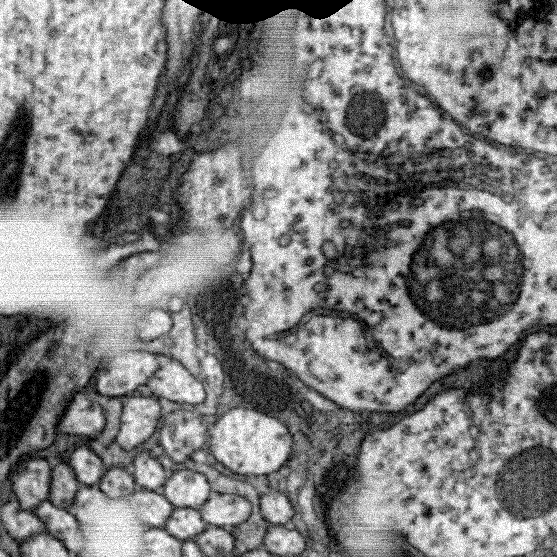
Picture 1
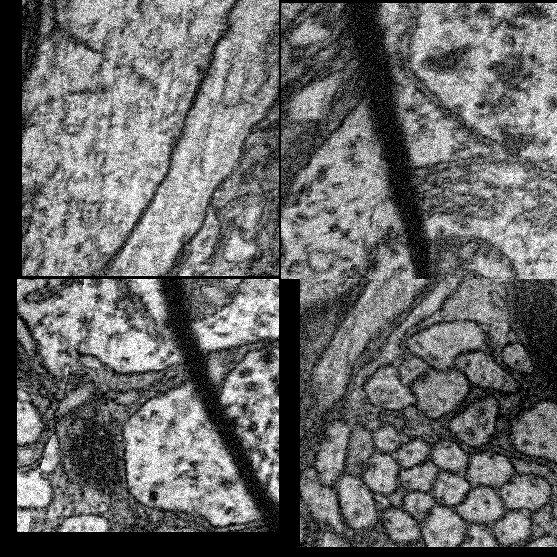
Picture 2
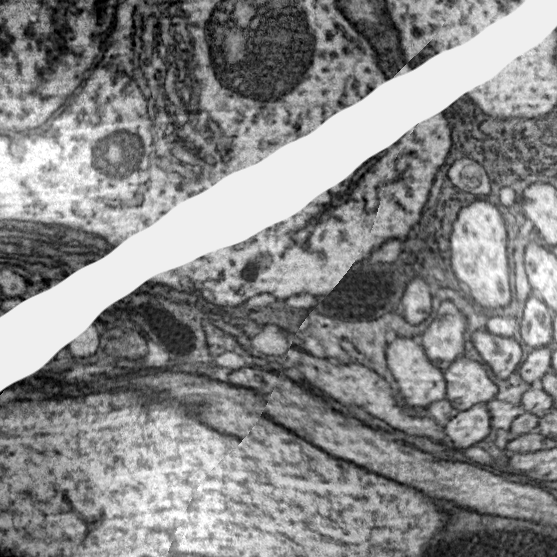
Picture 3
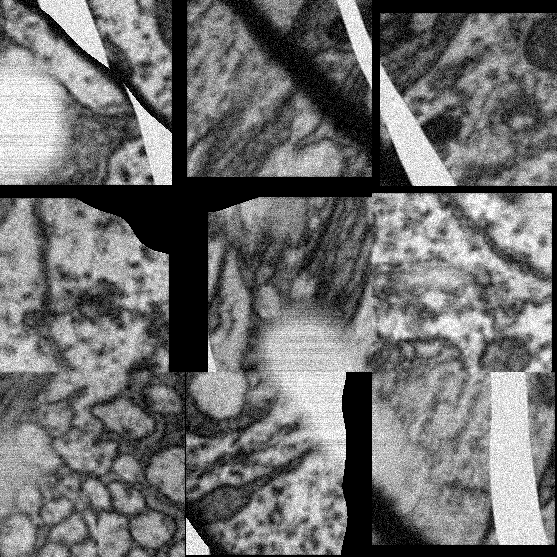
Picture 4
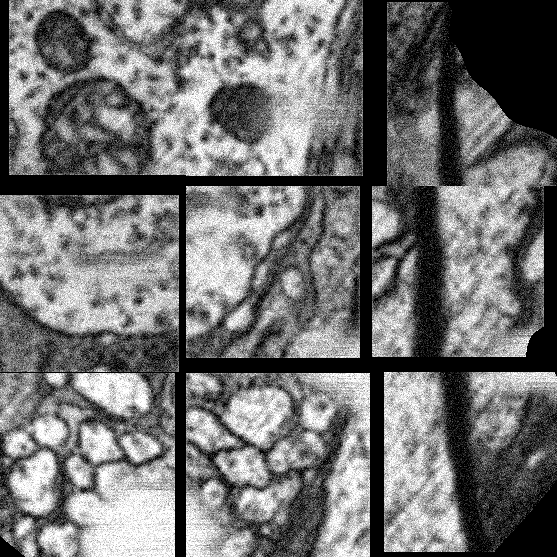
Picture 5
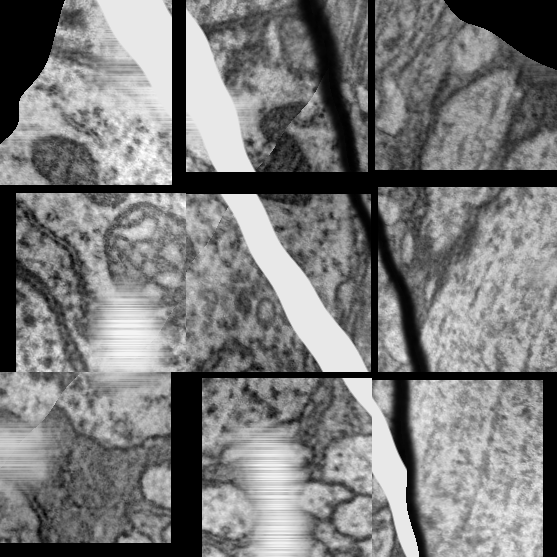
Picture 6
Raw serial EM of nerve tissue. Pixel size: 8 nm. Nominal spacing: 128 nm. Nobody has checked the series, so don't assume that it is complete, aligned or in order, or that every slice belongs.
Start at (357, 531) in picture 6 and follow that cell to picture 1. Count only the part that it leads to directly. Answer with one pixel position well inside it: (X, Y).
(140, 417)

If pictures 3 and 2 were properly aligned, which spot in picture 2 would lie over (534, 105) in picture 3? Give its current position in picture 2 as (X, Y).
(142, 472)

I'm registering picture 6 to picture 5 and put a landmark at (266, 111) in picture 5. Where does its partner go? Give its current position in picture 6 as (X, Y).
(311, 144)

